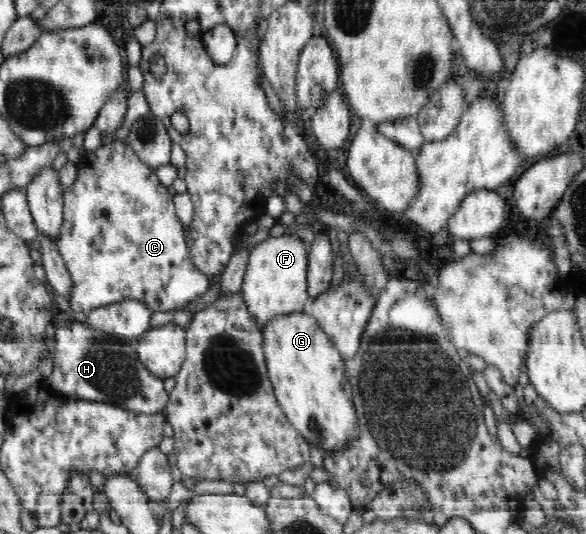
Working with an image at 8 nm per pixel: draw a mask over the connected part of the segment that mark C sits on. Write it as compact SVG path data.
M114 139L105 140L95 151L85 151L76 166L78 169L77 178L72 185L64 190L64 217L55 241L72 278L71 292L69 295L72 315L81 316L86 311L95 307L110 305L126 298L134 298L146 302L150 306L152 313L155 311L167 312L168 310L187 311L188 305L210 287L213 279L202 273L194 265L192 256L190 256L190 250L188 250L188 244L186 244L185 227L175 212L173 195L168 193L168 188L165 185L162 185L162 182L155 173L155 169L143 163L128 144Z

